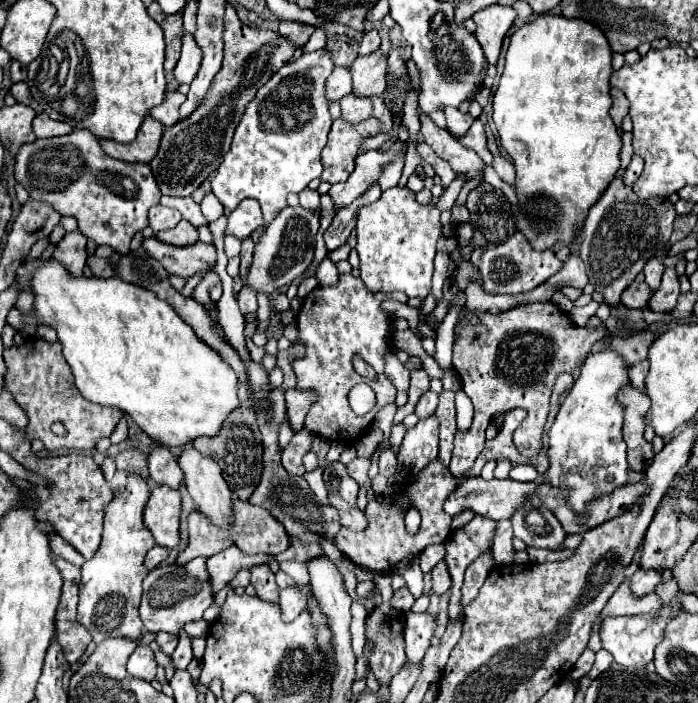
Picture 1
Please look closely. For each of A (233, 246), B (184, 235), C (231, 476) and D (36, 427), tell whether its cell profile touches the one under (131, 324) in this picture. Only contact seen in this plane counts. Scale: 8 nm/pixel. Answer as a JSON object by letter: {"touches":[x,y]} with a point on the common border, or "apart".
{"A":"apart","B":"apart","C":{"touches":[220,428]},"D":{"touches":[77,387]}}

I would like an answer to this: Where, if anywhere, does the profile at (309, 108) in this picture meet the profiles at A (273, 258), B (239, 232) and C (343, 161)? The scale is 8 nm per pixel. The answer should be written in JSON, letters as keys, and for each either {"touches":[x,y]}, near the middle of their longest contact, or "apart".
{"A":{"touches":[276,214]},"B":{"touches":[257,202]},"C":{"touches":[323,149]}}

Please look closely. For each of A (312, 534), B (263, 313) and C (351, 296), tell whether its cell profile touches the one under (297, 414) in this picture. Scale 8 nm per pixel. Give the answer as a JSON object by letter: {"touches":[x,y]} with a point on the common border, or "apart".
{"A":{"touches":[285,402]},"B":"apart","C":{"touches":[312,404]}}

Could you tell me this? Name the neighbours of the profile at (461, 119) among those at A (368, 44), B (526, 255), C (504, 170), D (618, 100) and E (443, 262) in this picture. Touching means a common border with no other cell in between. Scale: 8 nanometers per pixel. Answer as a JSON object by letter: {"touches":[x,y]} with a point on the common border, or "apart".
{"A":"apart","B":"apart","C":"apart","D":"apart","E":"apart"}

